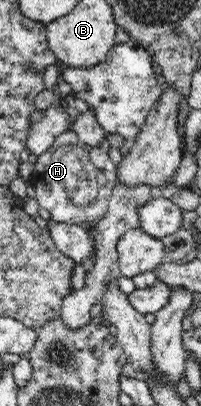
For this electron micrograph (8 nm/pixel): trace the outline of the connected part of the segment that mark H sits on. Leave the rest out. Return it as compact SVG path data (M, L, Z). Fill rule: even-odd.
M70 130L50 150L37 158L30 182L36 189L37 204L50 212L49 222L94 226L106 214L111 192L118 181L118 165L110 157L108 136L98 145L84 144ZM79 145L80 149L70 148Z

